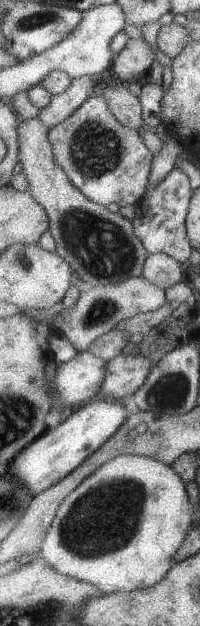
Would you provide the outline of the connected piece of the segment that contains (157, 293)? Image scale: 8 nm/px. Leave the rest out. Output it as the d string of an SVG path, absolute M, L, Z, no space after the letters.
M132 277L120 285L108 284L82 290L74 307L65 307L52 321L56 331L63 332L71 345L79 352L86 352L96 339L116 329L122 321L130 320L142 313L156 311L166 305L166 289L158 287L146 277Z

